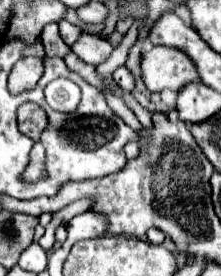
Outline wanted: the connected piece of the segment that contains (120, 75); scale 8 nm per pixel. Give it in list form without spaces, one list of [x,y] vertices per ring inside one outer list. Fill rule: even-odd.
[[[120,66],[120,68],[112,74],[112,78],[114,78],[114,82],[116,82],[122,90],[126,90],[126,92],[132,92],[134,86],[136,86],[136,78],[134,78],[134,74],[132,74],[126,66]]]

